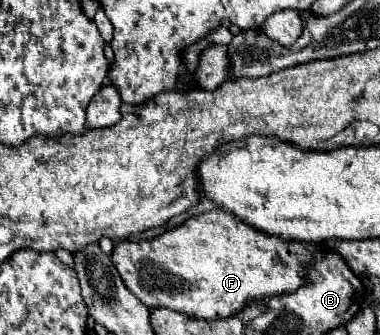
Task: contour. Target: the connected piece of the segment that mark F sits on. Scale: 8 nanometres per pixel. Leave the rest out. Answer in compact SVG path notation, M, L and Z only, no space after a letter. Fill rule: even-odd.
M223 209L201 213L189 217L183 225L155 237L149 241L117 241L111 253L111 261L119 271L125 287L137 295L137 299L153 309L167 307L181 311L195 319L217 319L237 313L249 297L267 297L287 291L295 291L305 283L305 269L315 253L313 243L295 243L295 241L277 241L277 237L265 237L247 225L241 225L237 217L229 217Z

